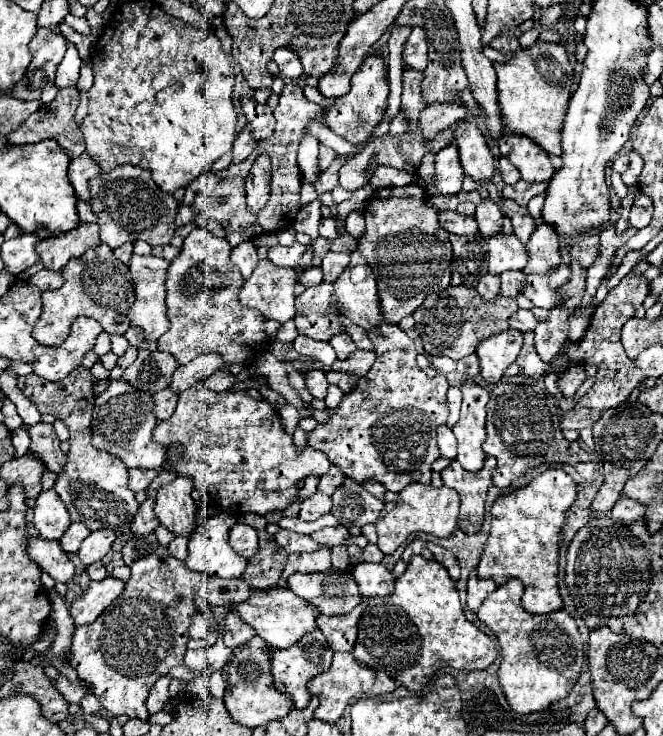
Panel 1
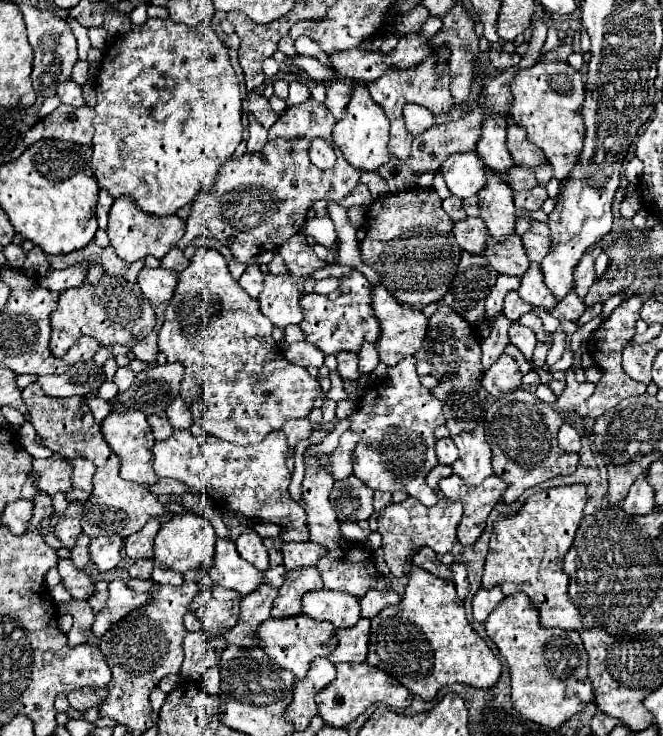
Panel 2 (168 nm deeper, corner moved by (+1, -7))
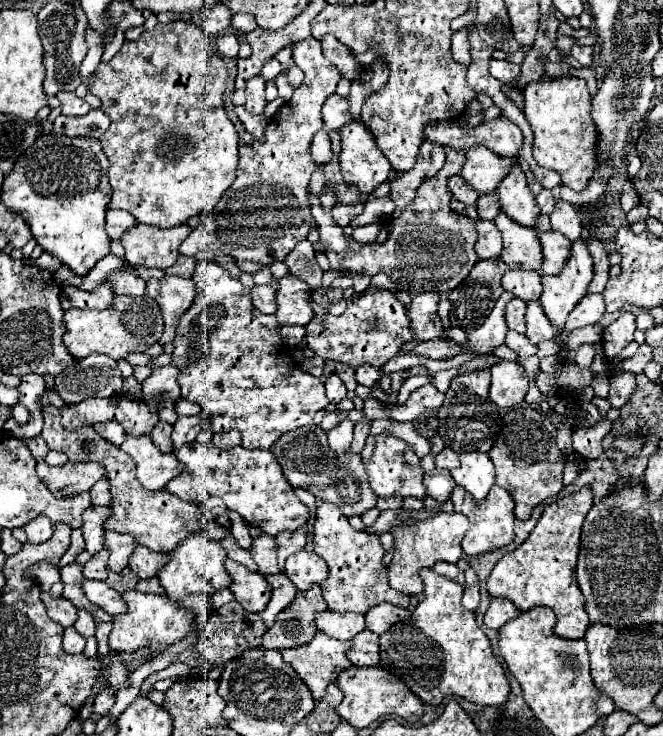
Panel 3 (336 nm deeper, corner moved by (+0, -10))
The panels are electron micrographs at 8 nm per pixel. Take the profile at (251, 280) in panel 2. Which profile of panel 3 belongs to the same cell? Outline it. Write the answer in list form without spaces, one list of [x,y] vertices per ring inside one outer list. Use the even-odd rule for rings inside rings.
[[[267,284],[267,286],[255,286],[251,290],[251,298],[253,298],[253,304],[261,310],[261,314],[271,314],[275,316],[275,286]]]

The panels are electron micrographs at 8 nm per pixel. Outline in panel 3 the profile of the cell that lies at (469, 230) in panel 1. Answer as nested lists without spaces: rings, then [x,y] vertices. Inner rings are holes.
[[[479,220],[477,222],[477,244],[475,250],[481,260],[497,260],[503,250],[503,242],[499,236],[499,230],[495,228],[495,222],[489,220]]]

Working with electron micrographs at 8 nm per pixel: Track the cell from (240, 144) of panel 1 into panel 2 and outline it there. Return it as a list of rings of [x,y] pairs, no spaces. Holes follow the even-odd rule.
[[[250,115],[250,137],[248,137],[248,153],[256,153],[258,149],[262,149],[266,145],[266,129]]]

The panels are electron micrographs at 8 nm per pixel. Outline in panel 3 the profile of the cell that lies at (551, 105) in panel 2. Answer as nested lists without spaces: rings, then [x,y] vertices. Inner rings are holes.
[[[561,78],[531,82],[525,86],[525,118],[535,134],[533,158],[539,166],[555,170],[561,174],[563,184],[575,192],[587,188],[595,168],[597,168],[597,140],[599,132],[591,118],[591,94],[585,80],[581,78]]]

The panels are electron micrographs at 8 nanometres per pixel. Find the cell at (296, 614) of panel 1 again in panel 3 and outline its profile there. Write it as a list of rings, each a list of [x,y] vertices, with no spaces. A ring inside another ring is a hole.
[[[317,632],[309,644],[281,652],[283,660],[297,670],[301,680],[309,686],[313,698],[319,702],[325,696],[325,688],[337,680],[339,672],[351,666],[345,658],[349,648],[351,642],[341,642]]]

